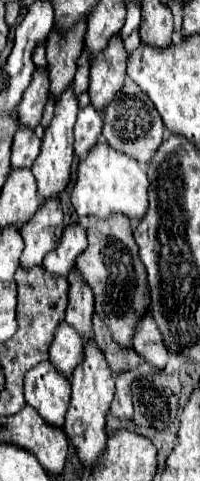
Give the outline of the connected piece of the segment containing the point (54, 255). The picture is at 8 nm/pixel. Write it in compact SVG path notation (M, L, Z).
M78 224L66 226L58 248L52 250L44 258L44 268L52 276L64 276L64 278L68 278L68 274L76 266L76 258L80 256L80 252L86 250L86 246L88 246L88 240L86 240L84 228L78 226Z

